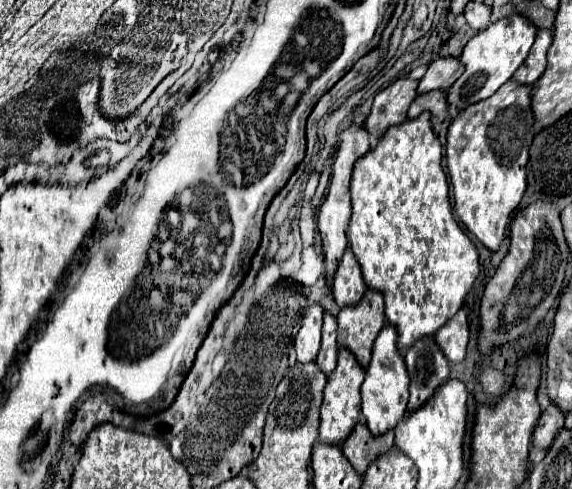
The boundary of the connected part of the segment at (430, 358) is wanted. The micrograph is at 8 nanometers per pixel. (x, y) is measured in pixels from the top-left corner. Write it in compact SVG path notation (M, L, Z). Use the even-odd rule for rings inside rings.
M432 335L422 337L404 353L404 361L410 375L410 401L408 411L422 407L438 385L442 385L450 377L450 363L436 349L436 339Z

